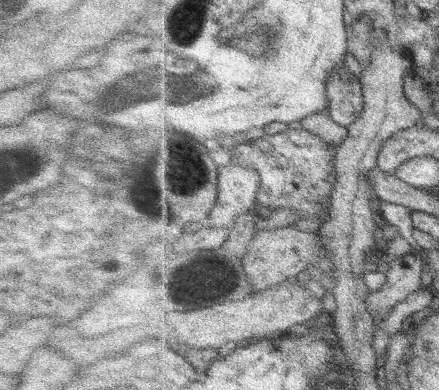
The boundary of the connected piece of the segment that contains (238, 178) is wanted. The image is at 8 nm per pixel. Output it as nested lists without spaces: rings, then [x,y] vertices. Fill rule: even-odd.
[[[231,161],[221,169],[221,203],[213,207],[209,219],[213,227],[233,229],[237,218],[259,205],[262,175],[257,168],[250,168]]]

